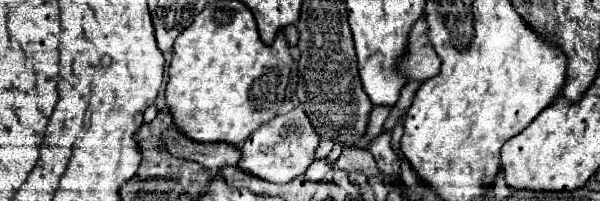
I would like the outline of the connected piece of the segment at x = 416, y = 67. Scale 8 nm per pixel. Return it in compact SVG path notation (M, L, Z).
M422 18L416 20L410 32L410 44L406 56L398 62L398 68L406 78L412 80L428 80L440 72L440 58L434 52L428 40L428 24Z

